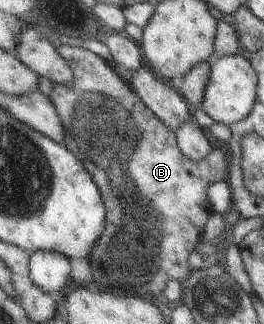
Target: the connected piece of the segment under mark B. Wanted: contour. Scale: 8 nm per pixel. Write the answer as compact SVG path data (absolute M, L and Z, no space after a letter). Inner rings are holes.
M62 44L58 50L58 54L68 62L68 66L70 66L70 70L72 70L72 74L74 74L74 80L72 80L70 84L54 84L54 88L49 96L67 134L64 138L64 148L66 148L82 166L86 166L86 172L92 174L92 178L94 178L94 182L98 184L102 198L104 198L104 204L106 204L106 228L104 228L102 238L96 242L96 246L94 246L94 250L92 250L92 254L89 258L92 272L94 272L92 278L98 282L98 286L96 287L100 287L101 289L118 288L118 296L146 296L146 294L148 294L148 296L158 296L158 294L168 286L170 280L182 282L190 276L191 270L188 269L188 256L195 250L202 236L202 232L204 232L204 226L206 226L210 214L213 214L213 208L208 198L208 188L210 188L212 184L216 184L216 182L224 181L225 176L229 173L229 160L225 157L226 151L214 149L202 161L190 160L190 158L180 152L176 135L171 129L144 104L144 101L131 84L120 78L118 74L116 74L116 69L110 66L104 58L86 48L69 46L68 44Z

